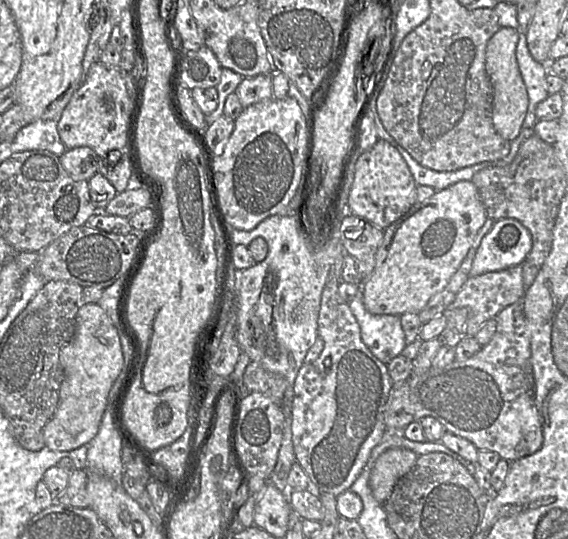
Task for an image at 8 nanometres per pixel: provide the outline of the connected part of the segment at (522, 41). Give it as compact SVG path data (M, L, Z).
M520 31L519 34L516 60L529 98L529 105L522 128L533 129L537 122L536 107L538 103L549 95L546 81L549 66L536 61L531 56L524 31Z

